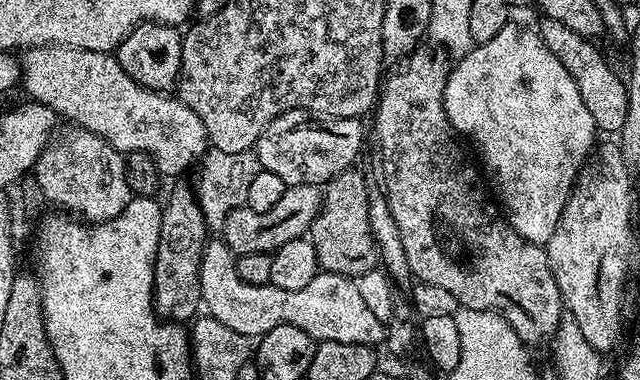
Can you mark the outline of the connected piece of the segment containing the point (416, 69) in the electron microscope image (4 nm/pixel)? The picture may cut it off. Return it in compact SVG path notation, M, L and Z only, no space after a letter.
M436 48L424 49L415 49L400 66L401 70L389 80L387 77L374 107L376 142L380 145L380 166L384 169L382 189L388 197L390 212L401 233L411 277L416 282L438 284L438 288L446 288L446 292L453 294L457 307L495 310L511 324L525 344L540 342L543 338L551 339L565 317L566 307L548 263L547 249L536 246L514 232L507 217L490 197L482 181L481 171L468 163L463 148L456 143L457 135L444 111L449 55Z

